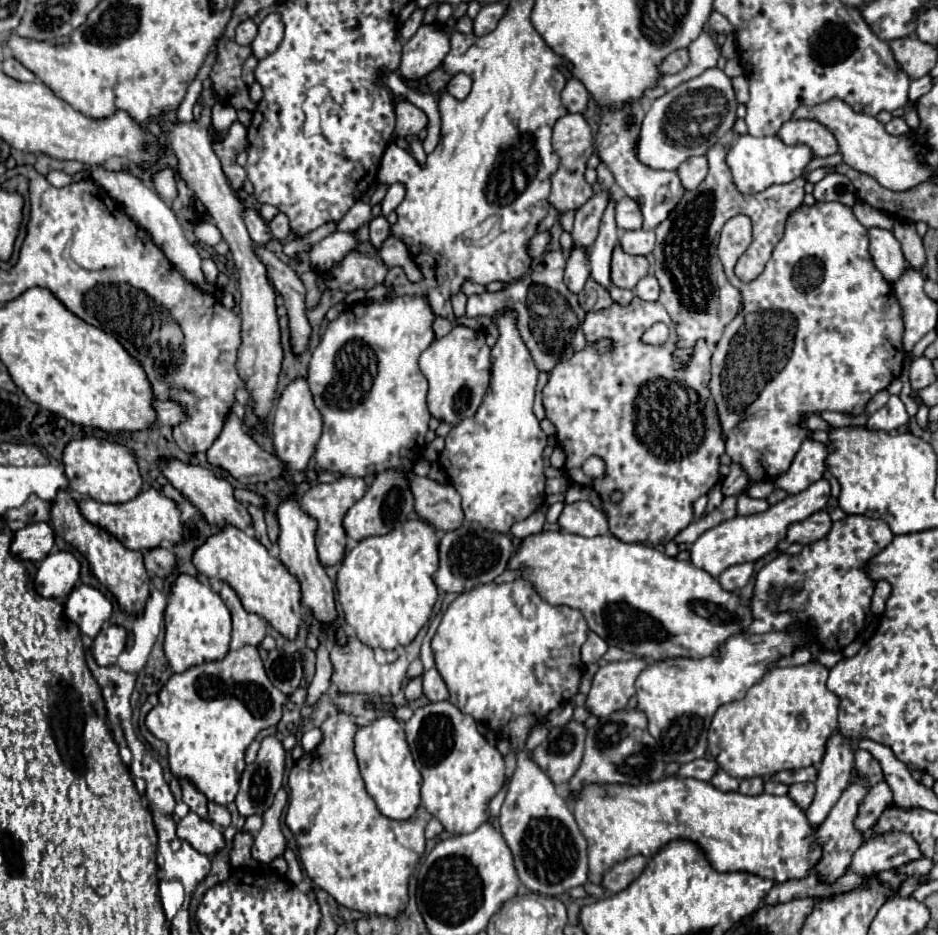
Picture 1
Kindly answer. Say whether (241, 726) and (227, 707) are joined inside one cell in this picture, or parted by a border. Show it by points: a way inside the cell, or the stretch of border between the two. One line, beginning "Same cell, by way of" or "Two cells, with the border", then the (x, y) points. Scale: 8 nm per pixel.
Same cell, by way of (235, 718)

